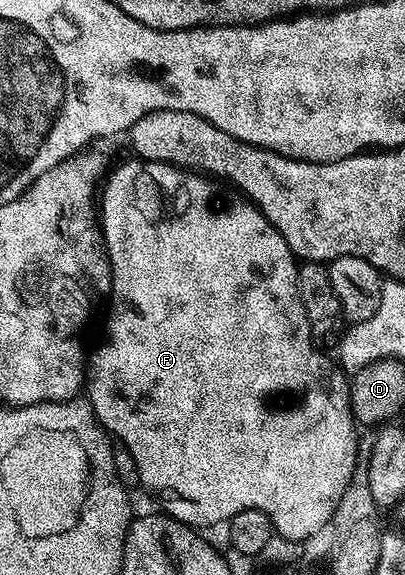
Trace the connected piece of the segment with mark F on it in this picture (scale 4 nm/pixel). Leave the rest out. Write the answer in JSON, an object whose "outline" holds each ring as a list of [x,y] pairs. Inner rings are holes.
{"outline":[[[132,160],[133,161],[123,162],[117,170],[114,168],[112,172],[104,178],[103,188],[99,193],[99,224],[101,227],[101,234],[105,236],[105,249],[109,253],[109,263],[113,266],[113,287],[111,290],[111,300],[108,302],[108,305],[110,304],[109,338],[106,339],[105,345],[99,346],[94,353],[92,350],[91,356],[87,361],[87,372],[85,374],[85,384],[83,386],[84,392],[86,394],[89,392],[89,394],[87,394],[87,400],[89,405],[93,408],[93,414],[97,417],[97,420],[101,422],[106,433],[116,438],[120,444],[125,445],[127,451],[131,451],[131,459],[135,459],[135,467],[139,471],[140,484],[142,486],[146,485],[155,496],[162,497],[163,500],[169,501],[163,506],[164,512],[168,514],[168,516],[183,522],[185,525],[202,527],[201,525],[217,525],[220,521],[221,524],[228,523],[237,512],[255,508],[261,512],[265,512],[267,516],[270,517],[270,521],[273,524],[273,528],[277,535],[291,541],[302,543],[308,542],[308,537],[315,536],[324,525],[326,528],[326,526],[332,522],[336,505],[339,503],[340,497],[346,491],[348,483],[351,482],[351,475],[356,465],[359,429],[353,420],[353,408],[349,402],[350,378],[343,372],[340,364],[334,363],[332,360],[329,362],[328,359],[313,346],[315,334],[309,325],[309,316],[303,307],[301,296],[297,293],[298,262],[295,260],[291,250],[287,247],[283,235],[279,235],[279,231],[275,231],[275,227],[257,210],[257,206],[244,196],[238,195],[233,191],[226,191],[216,180],[210,179],[208,176],[198,175],[192,171],[179,169],[175,165],[164,165],[161,161]]]}

